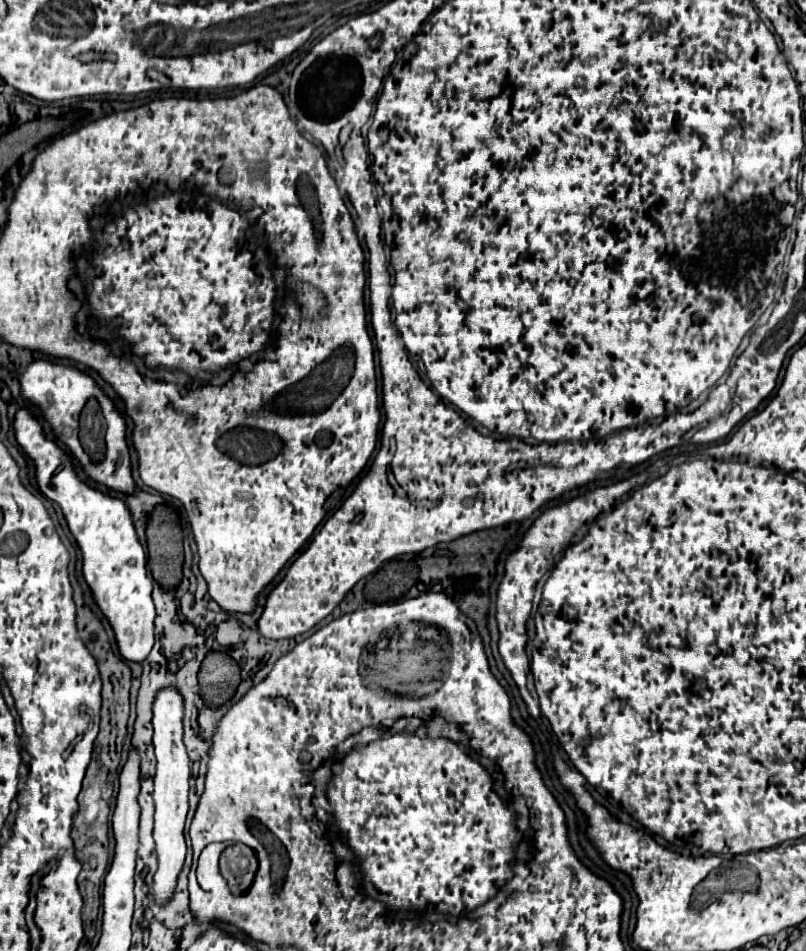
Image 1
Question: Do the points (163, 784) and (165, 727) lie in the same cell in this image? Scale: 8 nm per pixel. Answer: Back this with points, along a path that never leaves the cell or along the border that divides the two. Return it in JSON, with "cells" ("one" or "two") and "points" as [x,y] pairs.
{"cells":"one","points":[[167,756]]}

